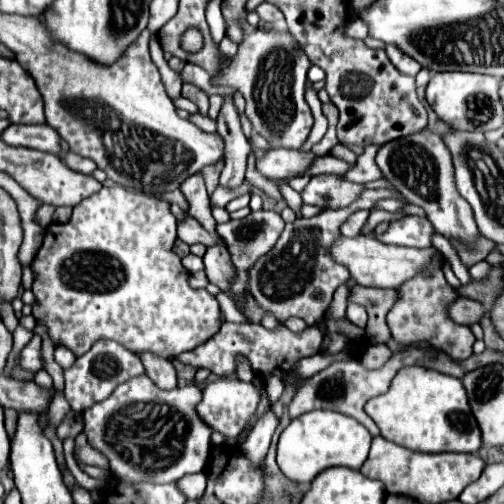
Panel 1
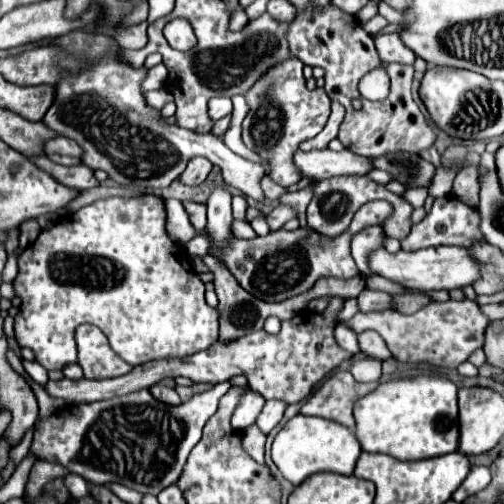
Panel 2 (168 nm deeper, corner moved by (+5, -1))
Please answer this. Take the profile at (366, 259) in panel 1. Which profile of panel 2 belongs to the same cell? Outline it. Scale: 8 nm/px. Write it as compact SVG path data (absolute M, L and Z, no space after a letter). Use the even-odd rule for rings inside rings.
M429 247L413 253L399 251L395 255L387 253L385 249L377 249L369 257L369 267L377 275L417 291L449 291L455 287L463 289L467 285L473 285L481 277L481 263L465 247Z

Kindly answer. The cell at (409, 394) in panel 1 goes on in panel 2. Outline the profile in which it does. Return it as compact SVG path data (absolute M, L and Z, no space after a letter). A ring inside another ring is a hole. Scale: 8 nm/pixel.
M413 377L387 381L355 403L353 417L357 423L355 435L367 453L377 451L401 461L417 461L457 451L457 387L449 379Z

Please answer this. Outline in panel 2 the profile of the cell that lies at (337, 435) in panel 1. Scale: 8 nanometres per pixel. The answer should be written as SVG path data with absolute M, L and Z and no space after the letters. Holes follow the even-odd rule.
M297 415L285 423L285 427L277 433L271 459L283 473L287 481L299 485L305 477L319 473L319 471L335 471L341 475L351 475L353 467L361 455L361 445L355 433L335 421L327 421L323 417L305 417Z

